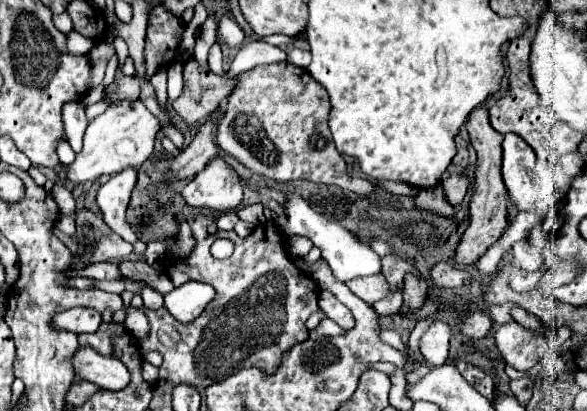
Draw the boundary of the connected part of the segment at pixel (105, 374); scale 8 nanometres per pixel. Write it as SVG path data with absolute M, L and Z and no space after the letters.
M77 346L71 356L75 376L93 382L103 390L123 390L129 384L129 370L113 356L101 356L97 350Z

